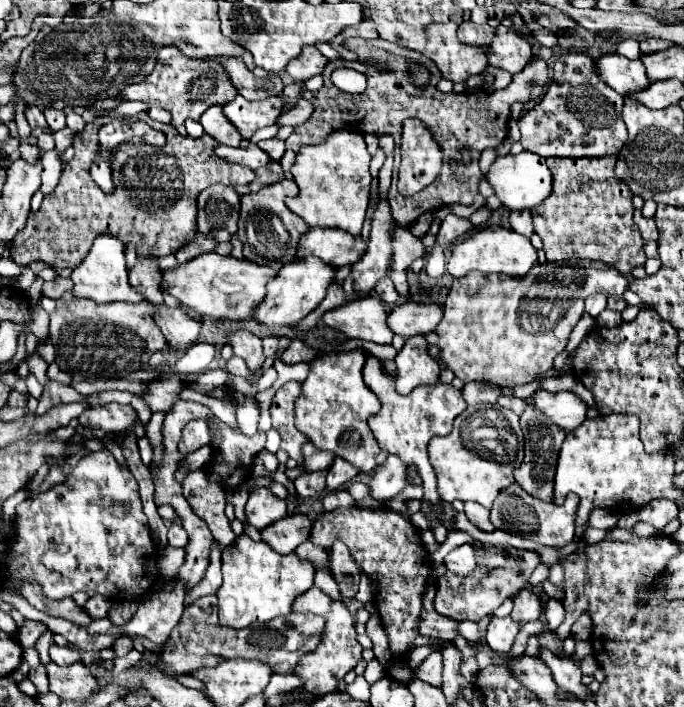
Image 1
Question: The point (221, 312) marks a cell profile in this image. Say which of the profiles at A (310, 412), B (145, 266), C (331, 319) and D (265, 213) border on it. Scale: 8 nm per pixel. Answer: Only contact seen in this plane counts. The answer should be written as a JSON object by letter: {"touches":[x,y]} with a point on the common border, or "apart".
{"A":"apart","B":{"touches":[159,282]},"C":"apart","D":{"touches":[260,264]}}

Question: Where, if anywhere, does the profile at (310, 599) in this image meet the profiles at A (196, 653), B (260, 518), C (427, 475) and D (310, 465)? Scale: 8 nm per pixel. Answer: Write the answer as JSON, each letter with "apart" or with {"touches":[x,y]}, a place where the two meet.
{"A":{"touches":[317,643]},"B":"apart","C":"apart","D":"apart"}

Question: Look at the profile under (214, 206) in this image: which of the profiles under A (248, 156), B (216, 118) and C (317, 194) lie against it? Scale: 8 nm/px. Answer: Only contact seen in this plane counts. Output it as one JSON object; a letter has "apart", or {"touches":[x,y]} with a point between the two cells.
{"A":"apart","B":"apart","C":"apart"}

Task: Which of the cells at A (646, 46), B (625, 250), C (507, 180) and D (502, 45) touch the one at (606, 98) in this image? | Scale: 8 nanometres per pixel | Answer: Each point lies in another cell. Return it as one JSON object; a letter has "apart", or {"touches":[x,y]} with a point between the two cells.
{"A":"apart","B":{"touches":[581,157]},"C":{"touches":[536,153]},"D":"apart"}

